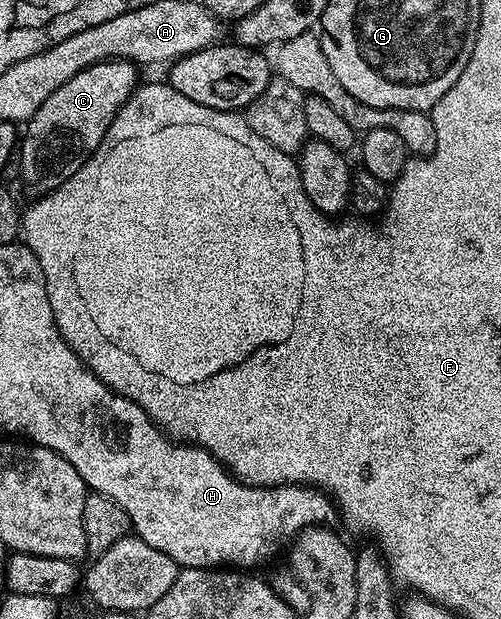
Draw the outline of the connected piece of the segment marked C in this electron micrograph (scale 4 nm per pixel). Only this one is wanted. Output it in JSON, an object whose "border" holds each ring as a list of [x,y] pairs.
{"border":[[[100,61],[79,71],[75,79],[67,79],[67,83],[59,87],[59,91],[55,91],[44,101],[43,107],[39,107],[39,111],[35,111],[35,115],[29,118],[19,141],[21,177],[27,188],[34,189],[34,194],[44,195],[58,189],[64,181],[71,179],[71,175],[75,175],[75,171],[79,171],[81,164],[97,150],[99,143],[107,135],[107,127],[111,127],[115,115],[128,103],[129,97],[137,88],[137,72],[138,66],[131,61]]]}

